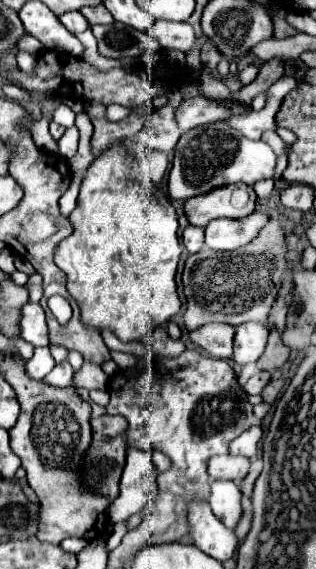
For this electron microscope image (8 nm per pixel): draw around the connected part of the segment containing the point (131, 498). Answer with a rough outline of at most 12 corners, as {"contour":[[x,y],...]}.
{"contour":[[128,447],[112,523],[146,509],[158,493],[150,451]]}

